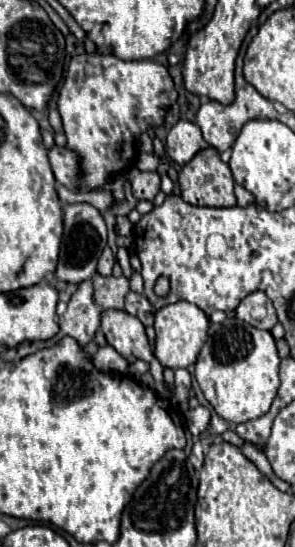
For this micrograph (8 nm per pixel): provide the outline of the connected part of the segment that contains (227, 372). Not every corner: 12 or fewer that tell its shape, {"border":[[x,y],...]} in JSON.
{"border":[[211,324],[195,362],[233,424],[267,414],[279,388],[271,332]]}

